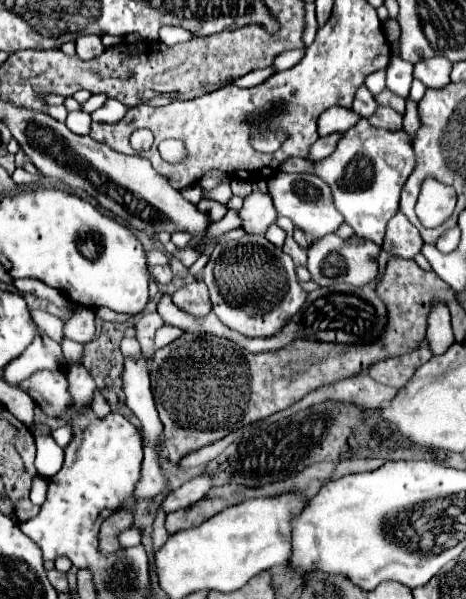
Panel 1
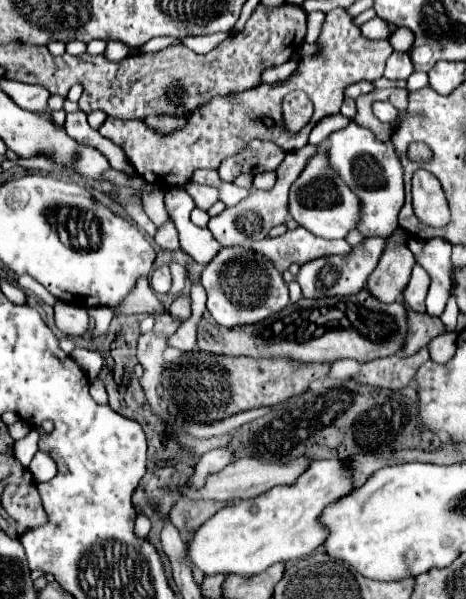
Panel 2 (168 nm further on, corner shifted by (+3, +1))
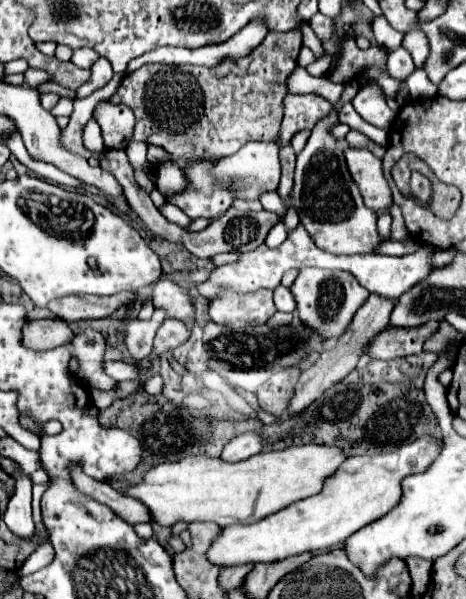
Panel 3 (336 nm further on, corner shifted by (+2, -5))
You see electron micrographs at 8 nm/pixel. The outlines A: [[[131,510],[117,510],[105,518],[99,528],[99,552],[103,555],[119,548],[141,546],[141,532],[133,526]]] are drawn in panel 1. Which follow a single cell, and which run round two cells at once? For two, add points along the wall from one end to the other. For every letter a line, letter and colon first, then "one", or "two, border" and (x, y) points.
A: two, border (132, 526), (123, 530), (116, 537), (119, 547)

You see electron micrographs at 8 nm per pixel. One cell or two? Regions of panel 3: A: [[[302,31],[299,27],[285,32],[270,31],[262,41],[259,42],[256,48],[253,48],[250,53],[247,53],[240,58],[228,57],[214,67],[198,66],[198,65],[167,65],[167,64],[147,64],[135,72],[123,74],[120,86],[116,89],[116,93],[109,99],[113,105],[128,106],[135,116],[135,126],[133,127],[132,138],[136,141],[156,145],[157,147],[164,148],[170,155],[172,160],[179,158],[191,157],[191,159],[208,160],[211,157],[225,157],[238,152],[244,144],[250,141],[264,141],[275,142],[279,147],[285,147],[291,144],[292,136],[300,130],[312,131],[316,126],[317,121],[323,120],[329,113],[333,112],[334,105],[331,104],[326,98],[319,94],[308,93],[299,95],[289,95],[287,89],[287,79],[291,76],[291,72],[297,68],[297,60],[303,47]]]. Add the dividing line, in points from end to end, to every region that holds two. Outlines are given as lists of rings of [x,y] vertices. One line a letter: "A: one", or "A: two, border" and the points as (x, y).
A: two, border (288, 95), (282, 100), (282, 118), (275, 141)

